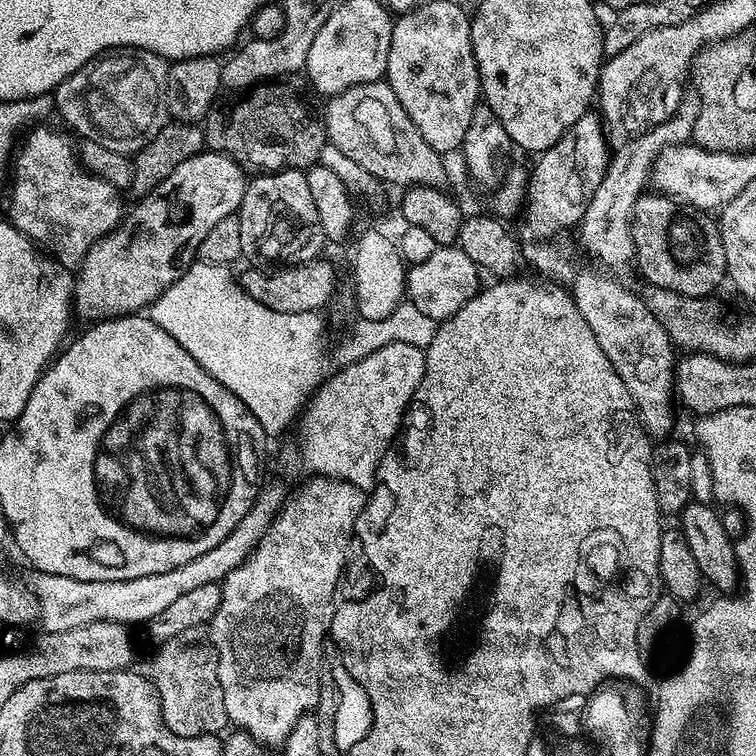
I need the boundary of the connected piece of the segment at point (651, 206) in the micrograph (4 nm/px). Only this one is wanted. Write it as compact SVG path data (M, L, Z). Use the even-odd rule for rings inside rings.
M661 194L640 195L636 202L634 202L632 212L632 234L633 244L635 250L634 264L640 267L642 275L648 279L647 283L654 288L661 288L662 290L670 290L671 292L677 292L683 296L698 296L701 298L711 297L712 291L719 286L720 283L725 283L728 275L728 267L726 266L726 250L722 250L722 234L720 233L720 225L707 211L694 207L692 204L681 203L679 200L673 199L671 196Z

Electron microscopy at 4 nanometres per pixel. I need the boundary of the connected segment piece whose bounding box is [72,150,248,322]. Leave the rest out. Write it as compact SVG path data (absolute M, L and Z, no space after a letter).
M205 150L194 158L188 158L158 186L154 186L146 196L139 197L136 209L127 213L119 228L109 236L103 236L91 250L84 255L74 276L72 302L74 312L84 322L111 320L113 316L131 316L140 314L158 299L168 287L197 259L196 251L202 246L202 238L210 234L216 223L222 218L239 213L244 191L248 189L245 169L225 152Z

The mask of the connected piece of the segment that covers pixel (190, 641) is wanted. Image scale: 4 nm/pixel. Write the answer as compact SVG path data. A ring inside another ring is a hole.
M194 626L190 630L182 630L180 634L174 634L169 640L163 641L157 648L160 649L152 660L150 679L156 687L166 727L179 736L215 736L223 733L223 728L229 727L228 715L222 702L216 648L212 644L209 629L205 626Z

